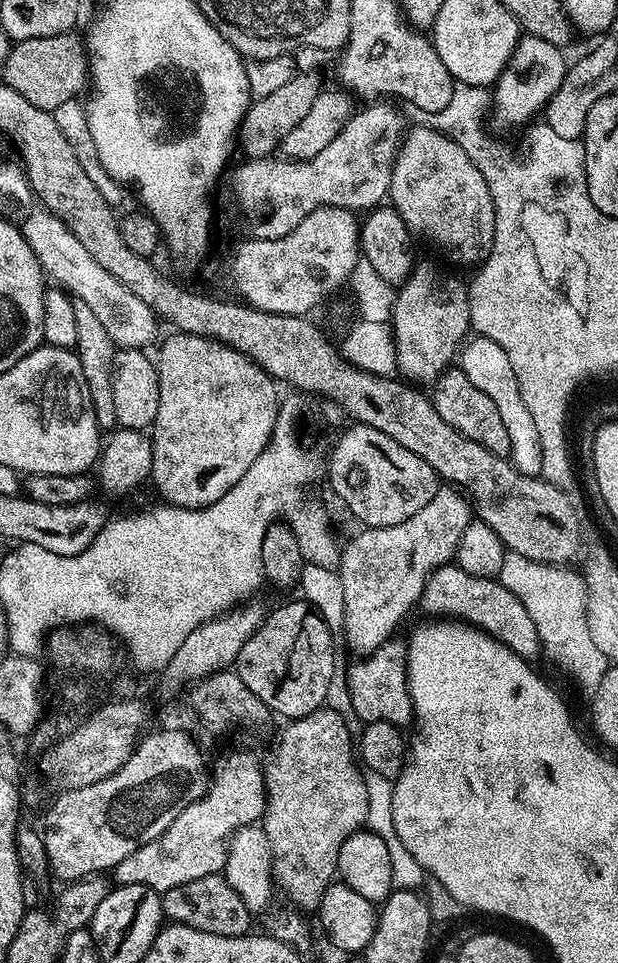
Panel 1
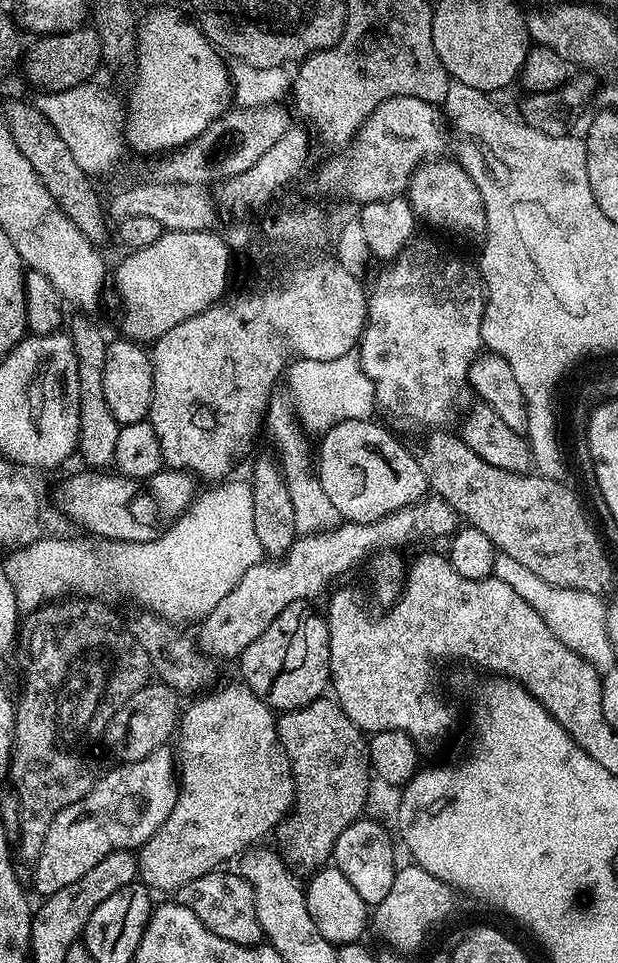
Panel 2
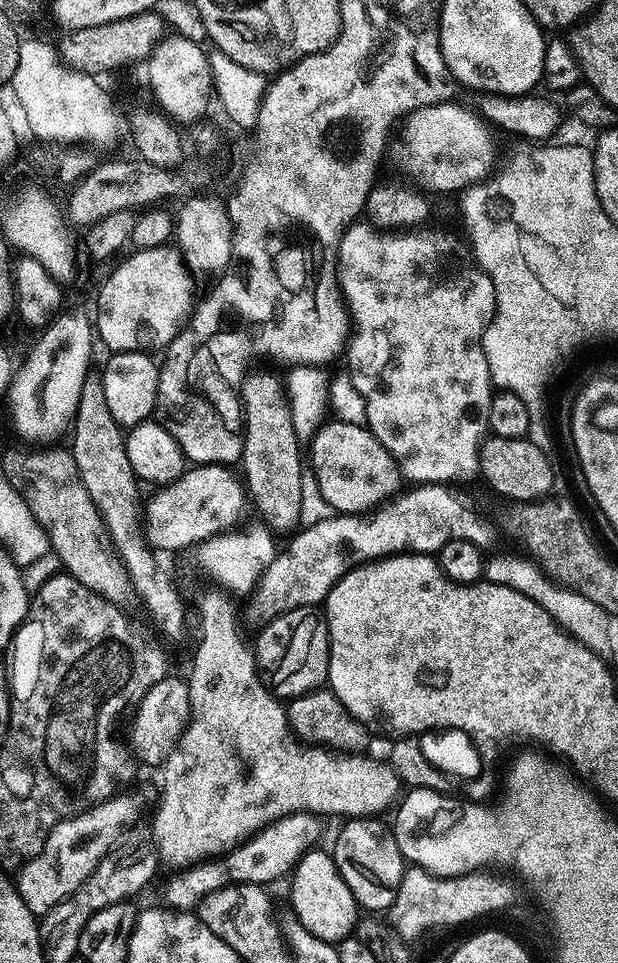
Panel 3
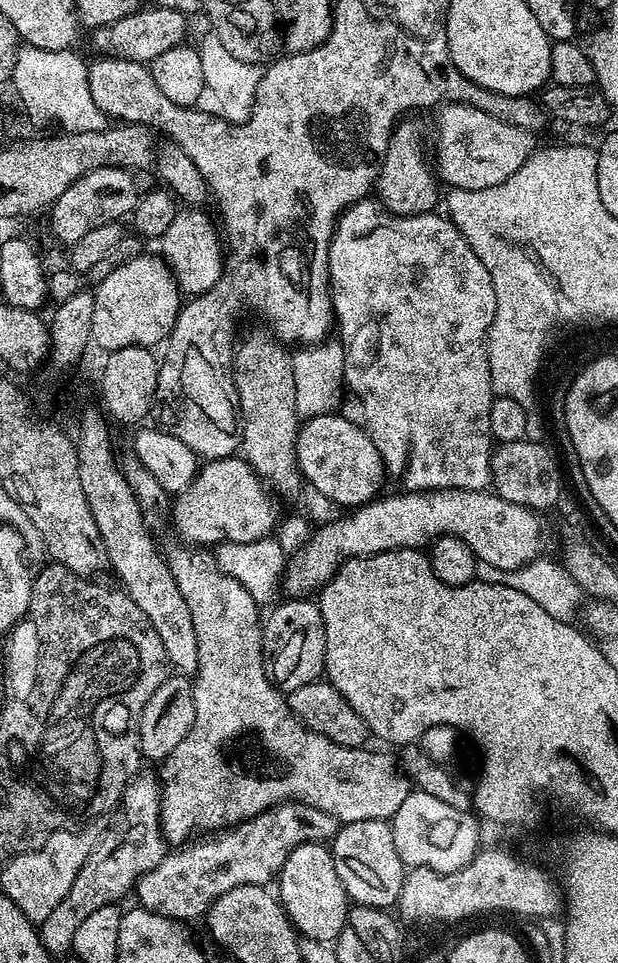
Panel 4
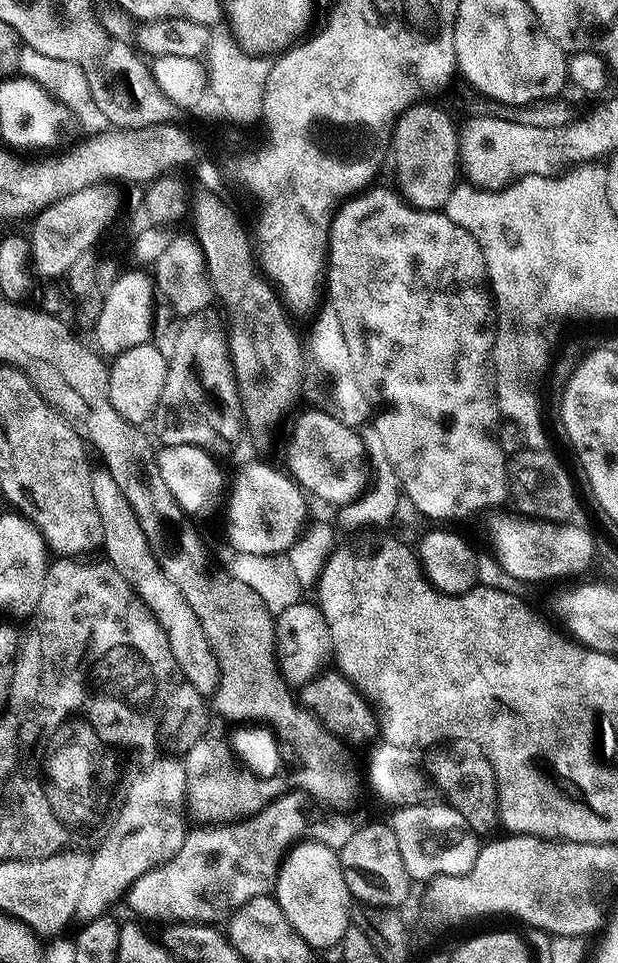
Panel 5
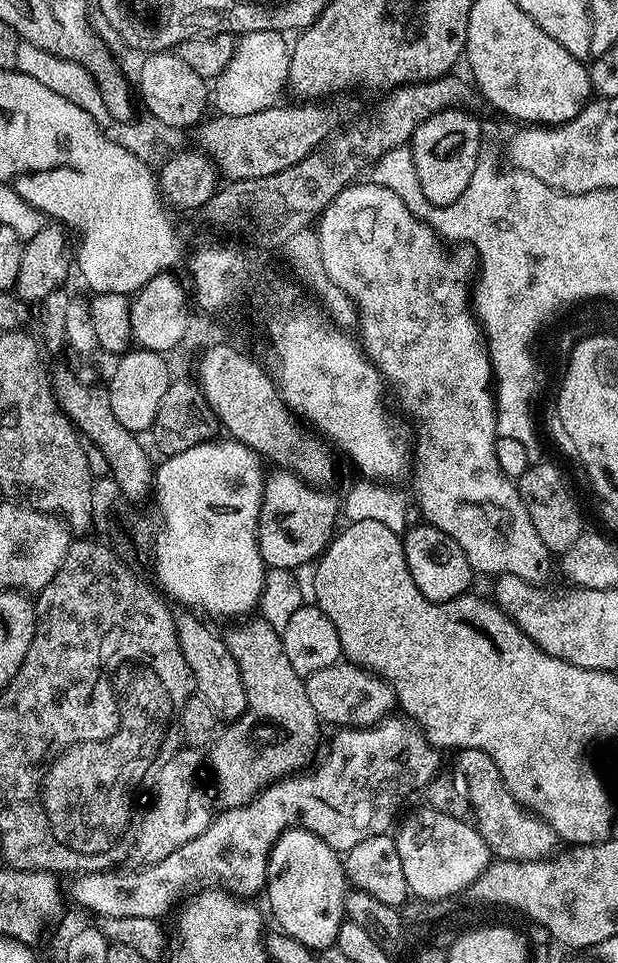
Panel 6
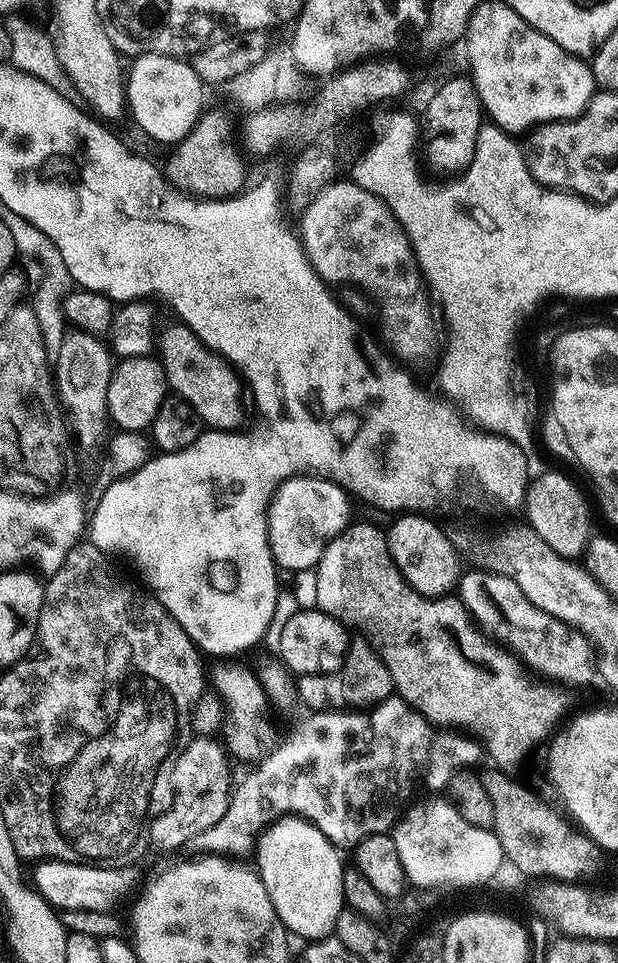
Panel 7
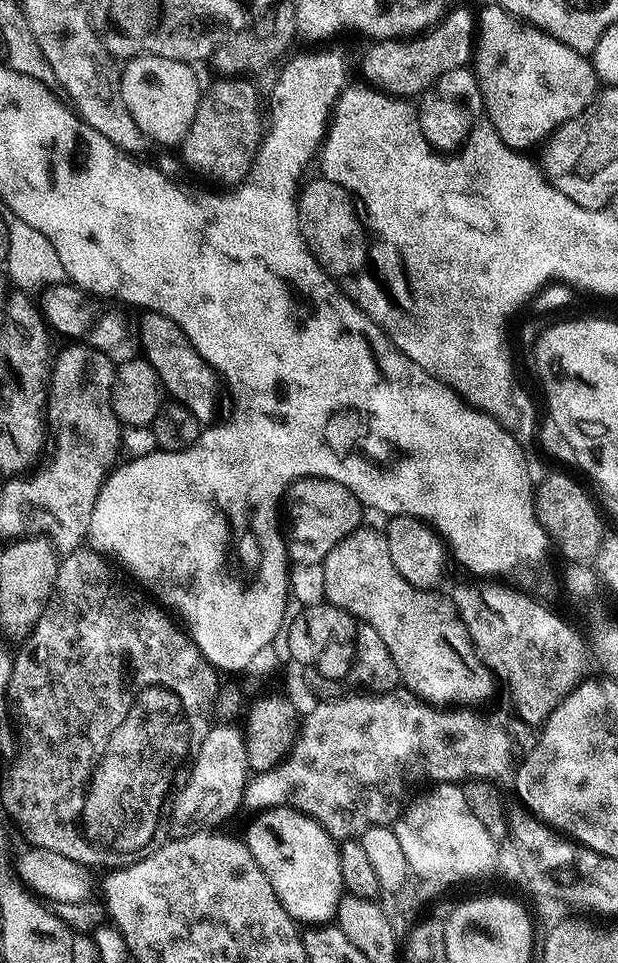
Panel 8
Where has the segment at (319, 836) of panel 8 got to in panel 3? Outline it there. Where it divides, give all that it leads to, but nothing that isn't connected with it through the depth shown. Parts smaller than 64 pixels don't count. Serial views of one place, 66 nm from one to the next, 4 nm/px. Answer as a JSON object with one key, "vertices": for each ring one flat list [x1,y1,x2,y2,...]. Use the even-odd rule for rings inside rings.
{"vertices":[[327,851,305,852,291,873,291,880,291,913,302,926,306,926,306,930,310,930,310,934,329,942,339,942,349,939,355,933,358,923,356,899,354,894,350,894,350,886,346,886,338,866]]}

